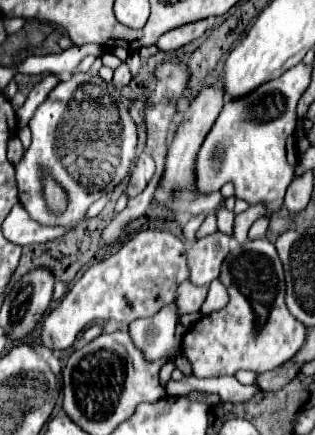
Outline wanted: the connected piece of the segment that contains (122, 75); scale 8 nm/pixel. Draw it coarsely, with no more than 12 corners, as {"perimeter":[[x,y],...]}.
{"perimeter":[[125,63],[115,69],[113,83],[127,87],[131,73]]}

